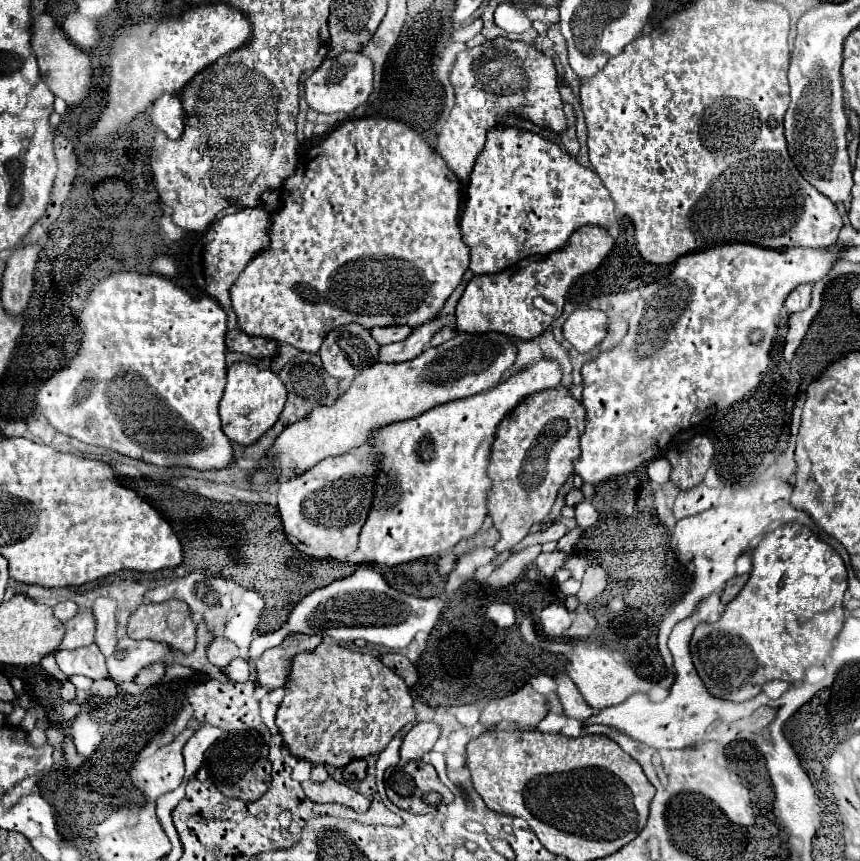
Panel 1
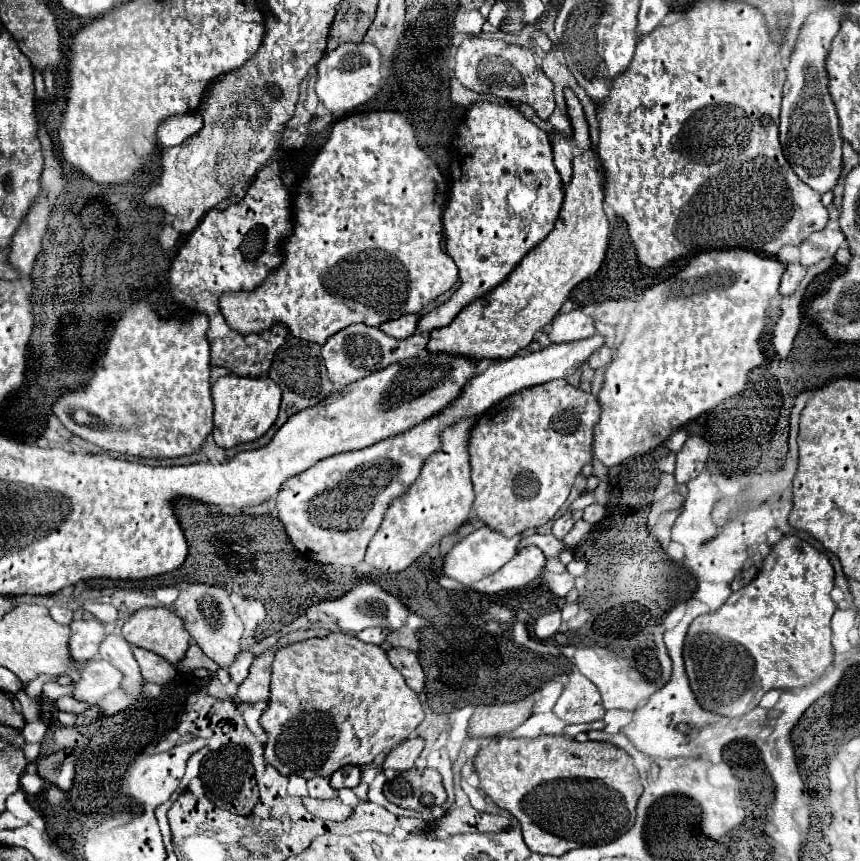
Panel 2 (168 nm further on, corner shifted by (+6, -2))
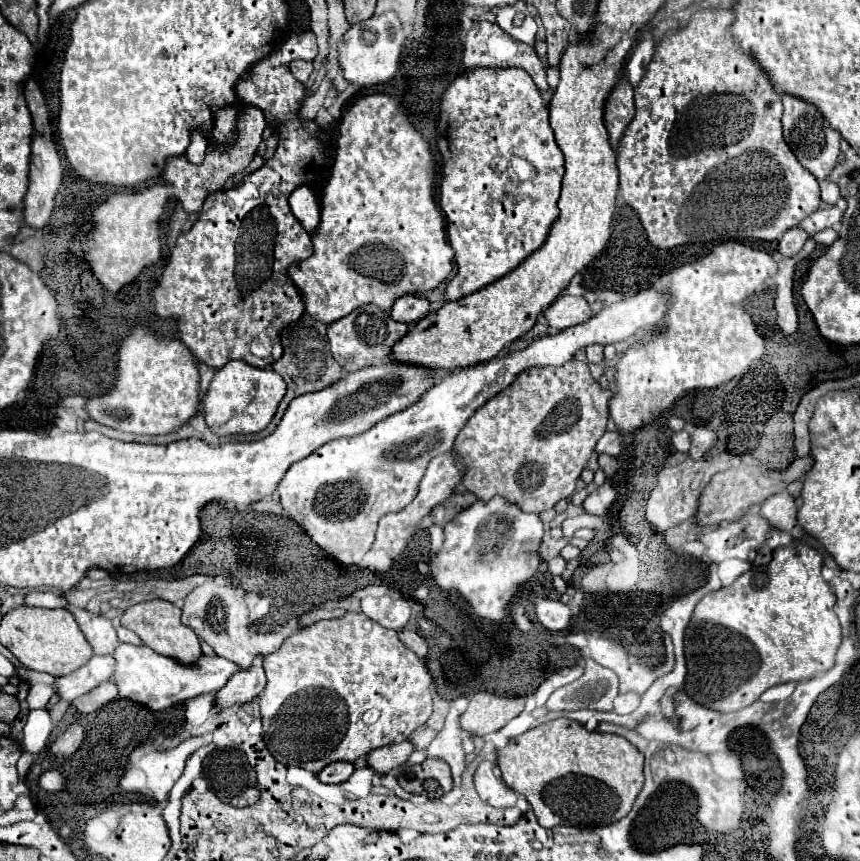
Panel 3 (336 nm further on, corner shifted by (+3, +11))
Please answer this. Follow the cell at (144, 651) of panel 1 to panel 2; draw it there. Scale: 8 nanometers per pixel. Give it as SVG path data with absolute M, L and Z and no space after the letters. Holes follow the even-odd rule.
M93 660L81 672L81 682L75 684L77 688L73 696L93 706L105 694L117 690L121 682L123 682L123 674L119 674L113 664L105 660Z

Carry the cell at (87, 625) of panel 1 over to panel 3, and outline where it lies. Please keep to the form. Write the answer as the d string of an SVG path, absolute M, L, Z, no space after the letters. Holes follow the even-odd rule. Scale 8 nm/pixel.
M74 609L72 613L96 655L114 653L114 649L118 647L118 637L116 637L116 629L112 627L112 621L108 617L90 613L86 609Z

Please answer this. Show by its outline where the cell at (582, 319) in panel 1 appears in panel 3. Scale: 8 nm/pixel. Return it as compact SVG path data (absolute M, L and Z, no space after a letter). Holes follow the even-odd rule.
M560 295L550 307L544 309L544 319L554 329L566 329L578 323L584 323L592 317L592 309L584 297Z

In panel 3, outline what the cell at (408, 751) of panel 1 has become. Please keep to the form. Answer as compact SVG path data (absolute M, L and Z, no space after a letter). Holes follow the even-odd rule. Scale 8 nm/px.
M402 739L402 741L392 743L392 745L378 747L378 749L370 751L368 767L374 769L378 775L388 775L392 769L406 763L406 759L410 757L412 751L414 751L414 747L408 739Z

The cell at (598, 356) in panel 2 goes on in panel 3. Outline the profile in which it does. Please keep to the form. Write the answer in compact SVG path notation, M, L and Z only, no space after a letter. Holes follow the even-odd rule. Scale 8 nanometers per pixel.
M590 345L584 349L590 363L604 363L604 347L602 345Z

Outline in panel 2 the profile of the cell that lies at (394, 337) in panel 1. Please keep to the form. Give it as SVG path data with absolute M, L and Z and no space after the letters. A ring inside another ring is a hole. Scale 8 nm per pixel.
M407 314L407 316L401 316L397 320L381 324L379 330L391 338L409 338L415 334L415 326L417 326L417 318L413 314Z

